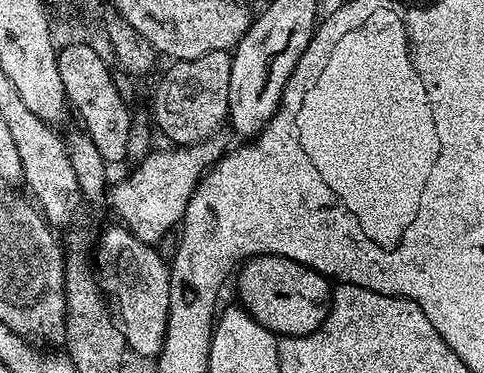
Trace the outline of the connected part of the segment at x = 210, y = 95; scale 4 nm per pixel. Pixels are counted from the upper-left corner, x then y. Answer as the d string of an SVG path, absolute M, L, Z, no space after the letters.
M219 50L218 52L210 52L206 56L198 56L198 60L186 60L185 62L173 61L172 66L164 74L164 79L160 82L160 87L156 90L156 99L152 102L152 110L150 109L151 117L154 119L154 126L157 131L160 130L169 138L169 143L175 144L176 146L193 146L196 142L201 142L207 138L212 137L213 134L217 133L221 129L220 125L225 125L228 117L228 97L230 96L230 64L232 63L232 55L227 50Z

